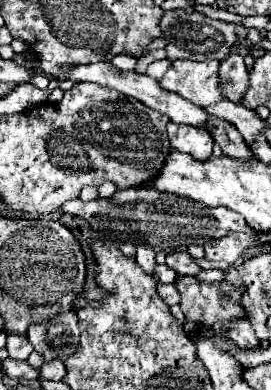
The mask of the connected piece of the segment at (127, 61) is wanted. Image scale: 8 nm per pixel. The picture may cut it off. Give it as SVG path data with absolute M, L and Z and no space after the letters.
M120 54L114 56L111 60L111 63L119 69L130 71L135 69L137 60L134 57Z

